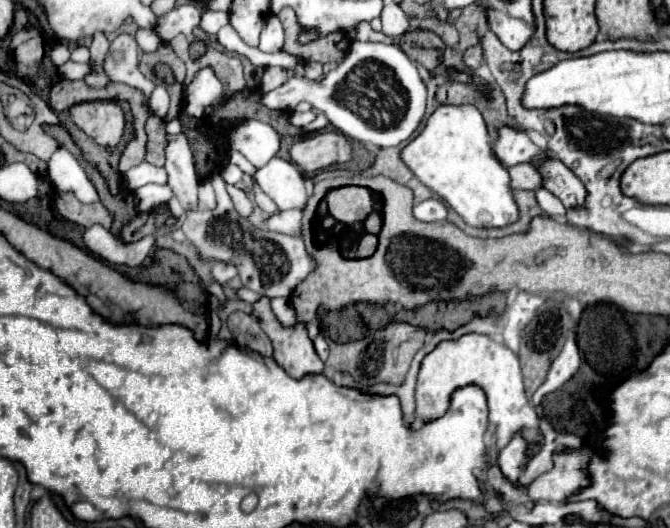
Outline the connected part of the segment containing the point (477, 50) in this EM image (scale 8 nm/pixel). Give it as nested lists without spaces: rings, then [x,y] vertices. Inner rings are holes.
[[[471,46],[471,48],[467,48],[465,54],[463,54],[463,62],[465,62],[465,66],[469,66],[471,70],[477,68],[479,62],[481,62],[481,46]]]

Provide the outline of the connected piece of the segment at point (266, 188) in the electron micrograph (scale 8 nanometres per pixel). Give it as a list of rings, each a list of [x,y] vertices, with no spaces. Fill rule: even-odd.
[[[273,158],[265,166],[257,168],[253,174],[261,190],[275,200],[279,210],[285,208],[303,208],[307,200],[307,192],[303,182],[303,176],[298,171],[295,164],[283,160],[283,158]],[[267,172],[269,172],[269,184],[267,184]]]

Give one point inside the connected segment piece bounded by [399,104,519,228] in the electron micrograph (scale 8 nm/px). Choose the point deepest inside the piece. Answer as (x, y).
(452, 155)

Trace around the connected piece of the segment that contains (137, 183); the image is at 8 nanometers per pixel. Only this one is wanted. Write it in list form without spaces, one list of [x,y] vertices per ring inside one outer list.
[[[143,162],[141,166],[137,168],[131,168],[127,174],[125,174],[125,184],[127,188],[141,188],[149,182],[157,182],[157,184],[165,184],[167,182],[167,176],[165,176],[165,170],[163,168],[155,168],[147,162]]]

